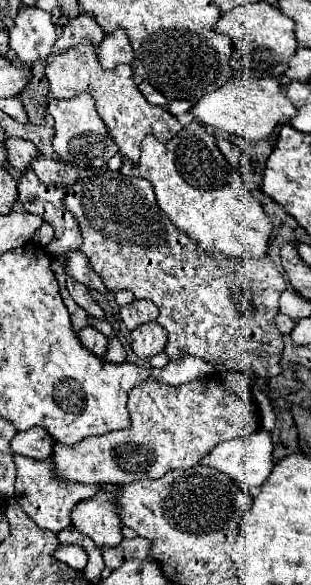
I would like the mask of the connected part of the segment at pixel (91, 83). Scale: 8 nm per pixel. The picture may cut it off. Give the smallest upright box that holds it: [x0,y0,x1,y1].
[45,41,183,165]

